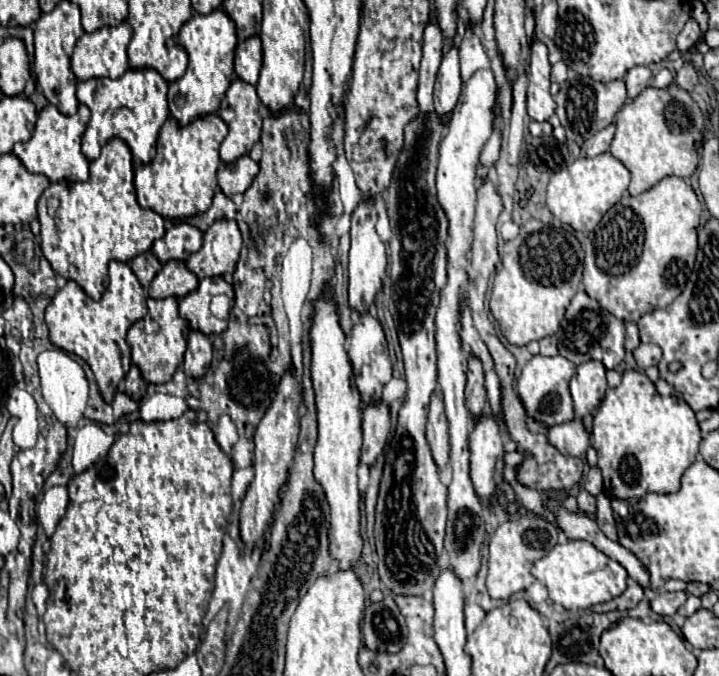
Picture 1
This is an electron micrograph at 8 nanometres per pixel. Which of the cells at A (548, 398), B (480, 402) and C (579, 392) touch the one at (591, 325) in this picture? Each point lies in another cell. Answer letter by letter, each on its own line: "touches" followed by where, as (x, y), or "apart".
A: touches (567, 359)
B: apart
C: touches (593, 359)

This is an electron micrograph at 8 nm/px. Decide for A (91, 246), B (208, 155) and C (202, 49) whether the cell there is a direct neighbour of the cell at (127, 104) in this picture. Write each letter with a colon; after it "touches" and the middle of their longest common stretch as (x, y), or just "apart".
A: touches (124, 143)
B: touches (155, 147)
C: touches (167, 100)

